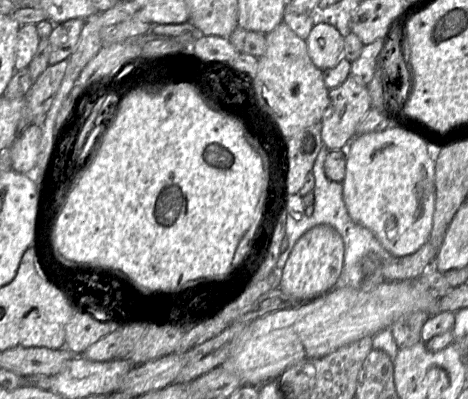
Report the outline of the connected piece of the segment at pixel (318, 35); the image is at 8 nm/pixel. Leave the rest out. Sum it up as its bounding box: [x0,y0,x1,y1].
[306,24,344,70]

